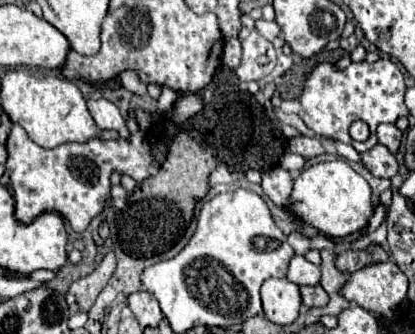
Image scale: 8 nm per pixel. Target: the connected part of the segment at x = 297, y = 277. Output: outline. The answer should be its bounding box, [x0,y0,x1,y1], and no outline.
[287,255,321,285]

